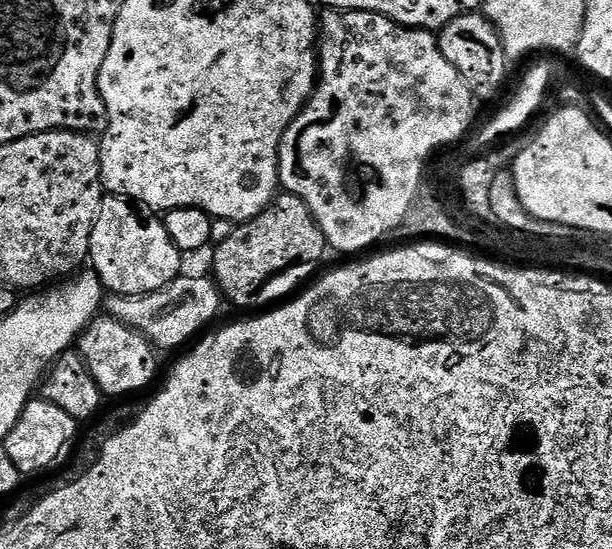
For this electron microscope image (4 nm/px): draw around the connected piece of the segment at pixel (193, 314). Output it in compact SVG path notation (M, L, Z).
M181 274L162 290L145 296L109 295L102 308L107 315L113 316L127 328L141 332L153 348L163 350L180 348L191 336L199 337L205 331L203 328L219 314L220 304L222 305L222 293L216 287L215 279Z

